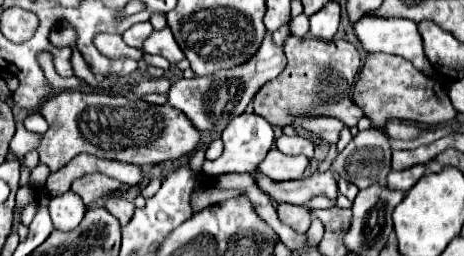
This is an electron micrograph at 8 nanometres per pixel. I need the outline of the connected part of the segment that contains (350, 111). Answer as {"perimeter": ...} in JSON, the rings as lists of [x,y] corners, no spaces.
{"perimeter":[[[289,36],[283,44],[283,52],[287,56],[285,70],[275,80],[267,82],[253,98],[253,112],[257,116],[279,128],[295,124],[301,118],[317,116],[333,116],[343,120],[347,126],[355,126],[359,122],[363,112],[351,100],[351,92],[361,68],[361,58],[353,44],[345,40],[325,42],[311,36]]]}

